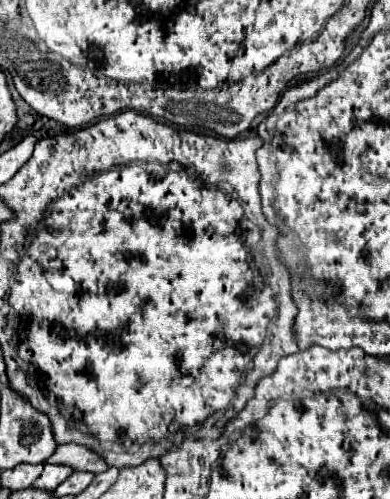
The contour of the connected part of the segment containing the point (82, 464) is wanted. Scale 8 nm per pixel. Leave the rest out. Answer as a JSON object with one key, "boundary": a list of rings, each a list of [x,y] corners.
{"boundary":[[[76,443],[58,445],[56,451],[44,463],[68,465],[74,471],[90,471],[90,473],[102,473],[108,469],[108,465],[94,451],[90,451],[84,445],[76,445]]]}

